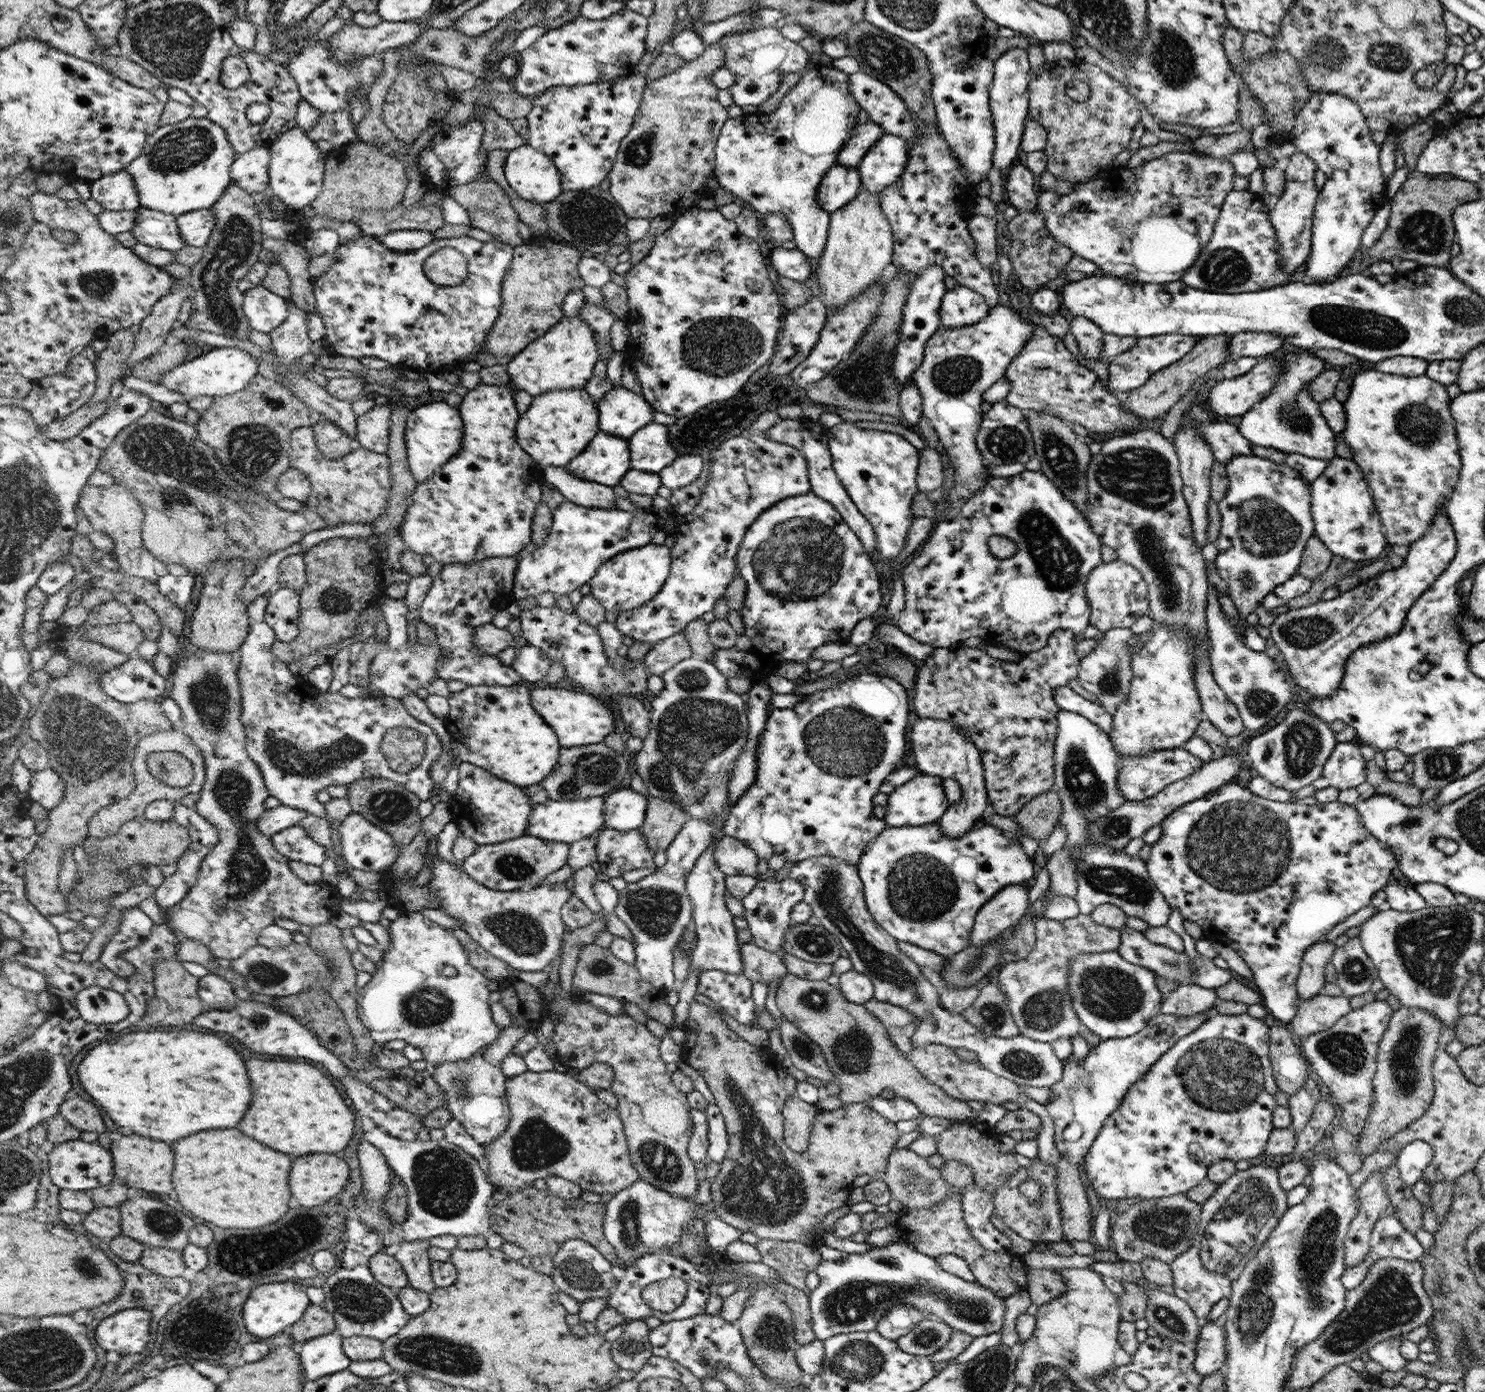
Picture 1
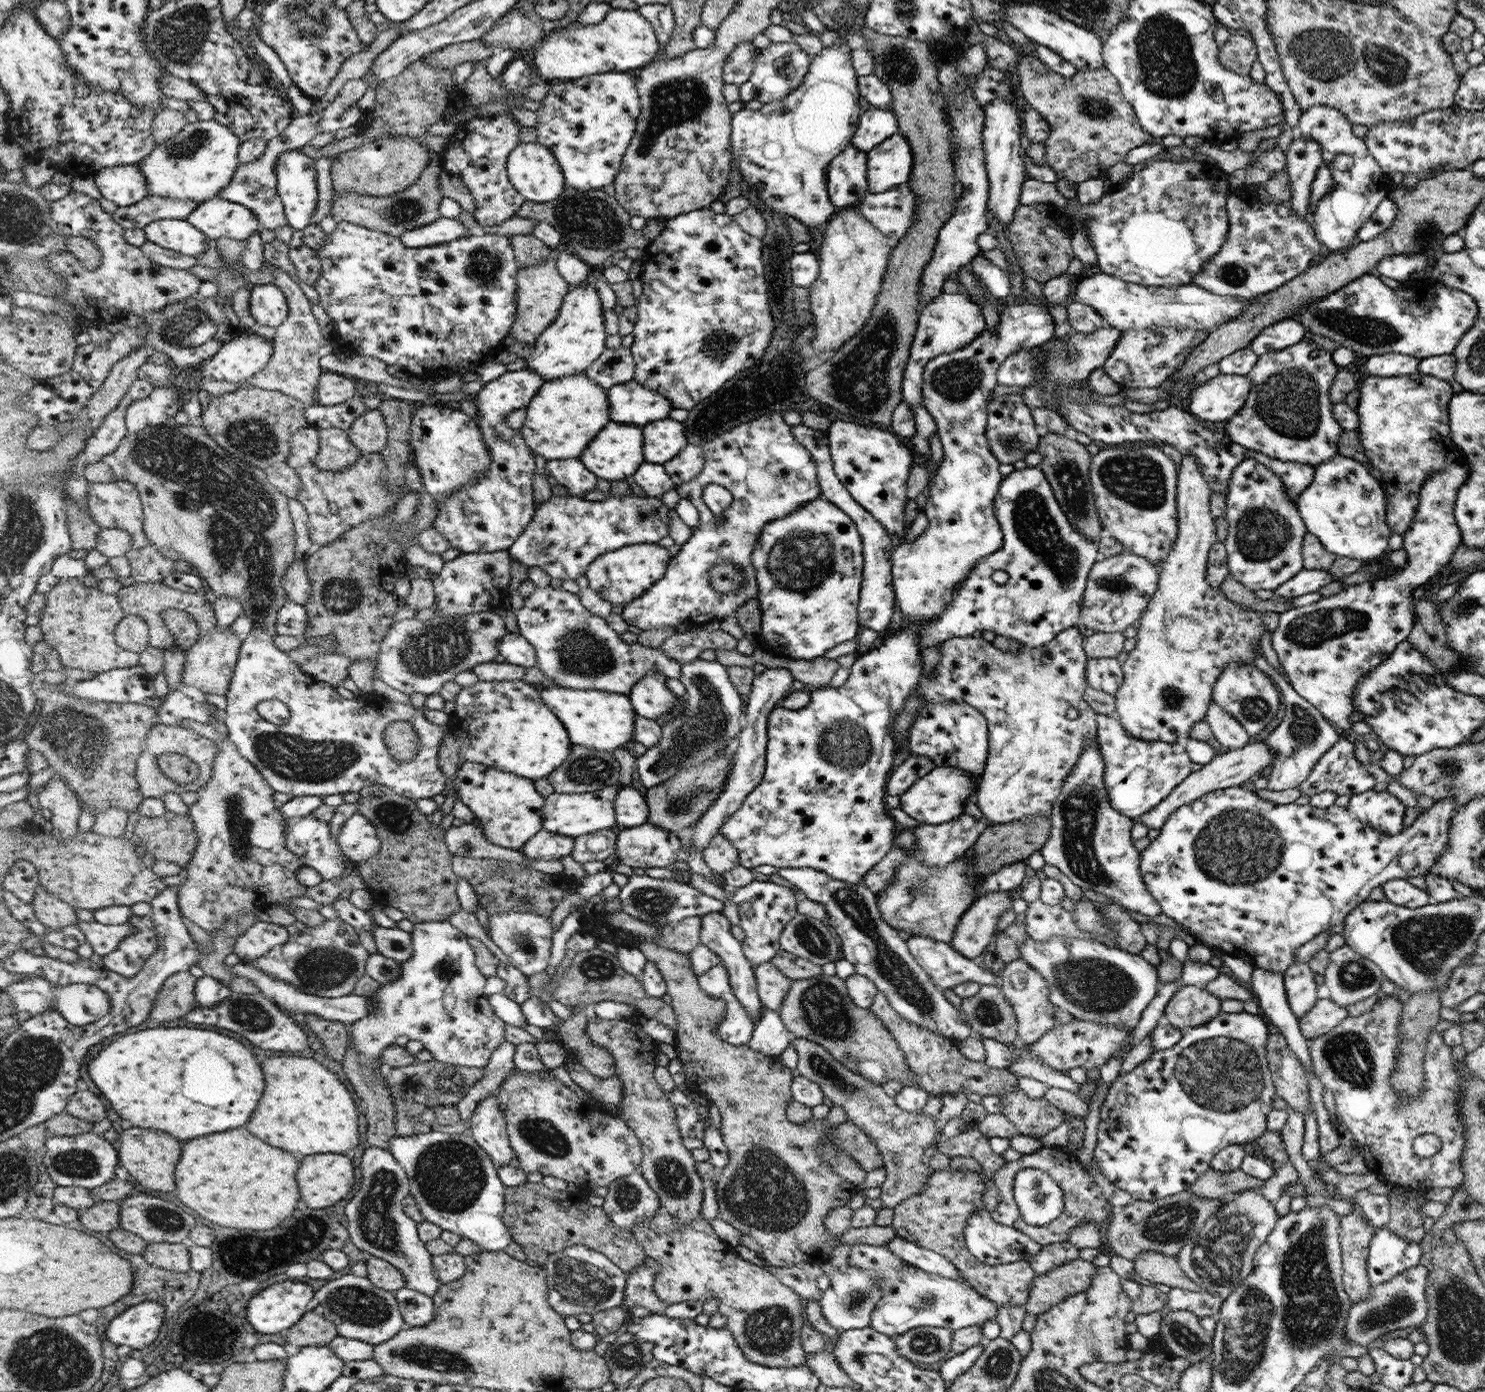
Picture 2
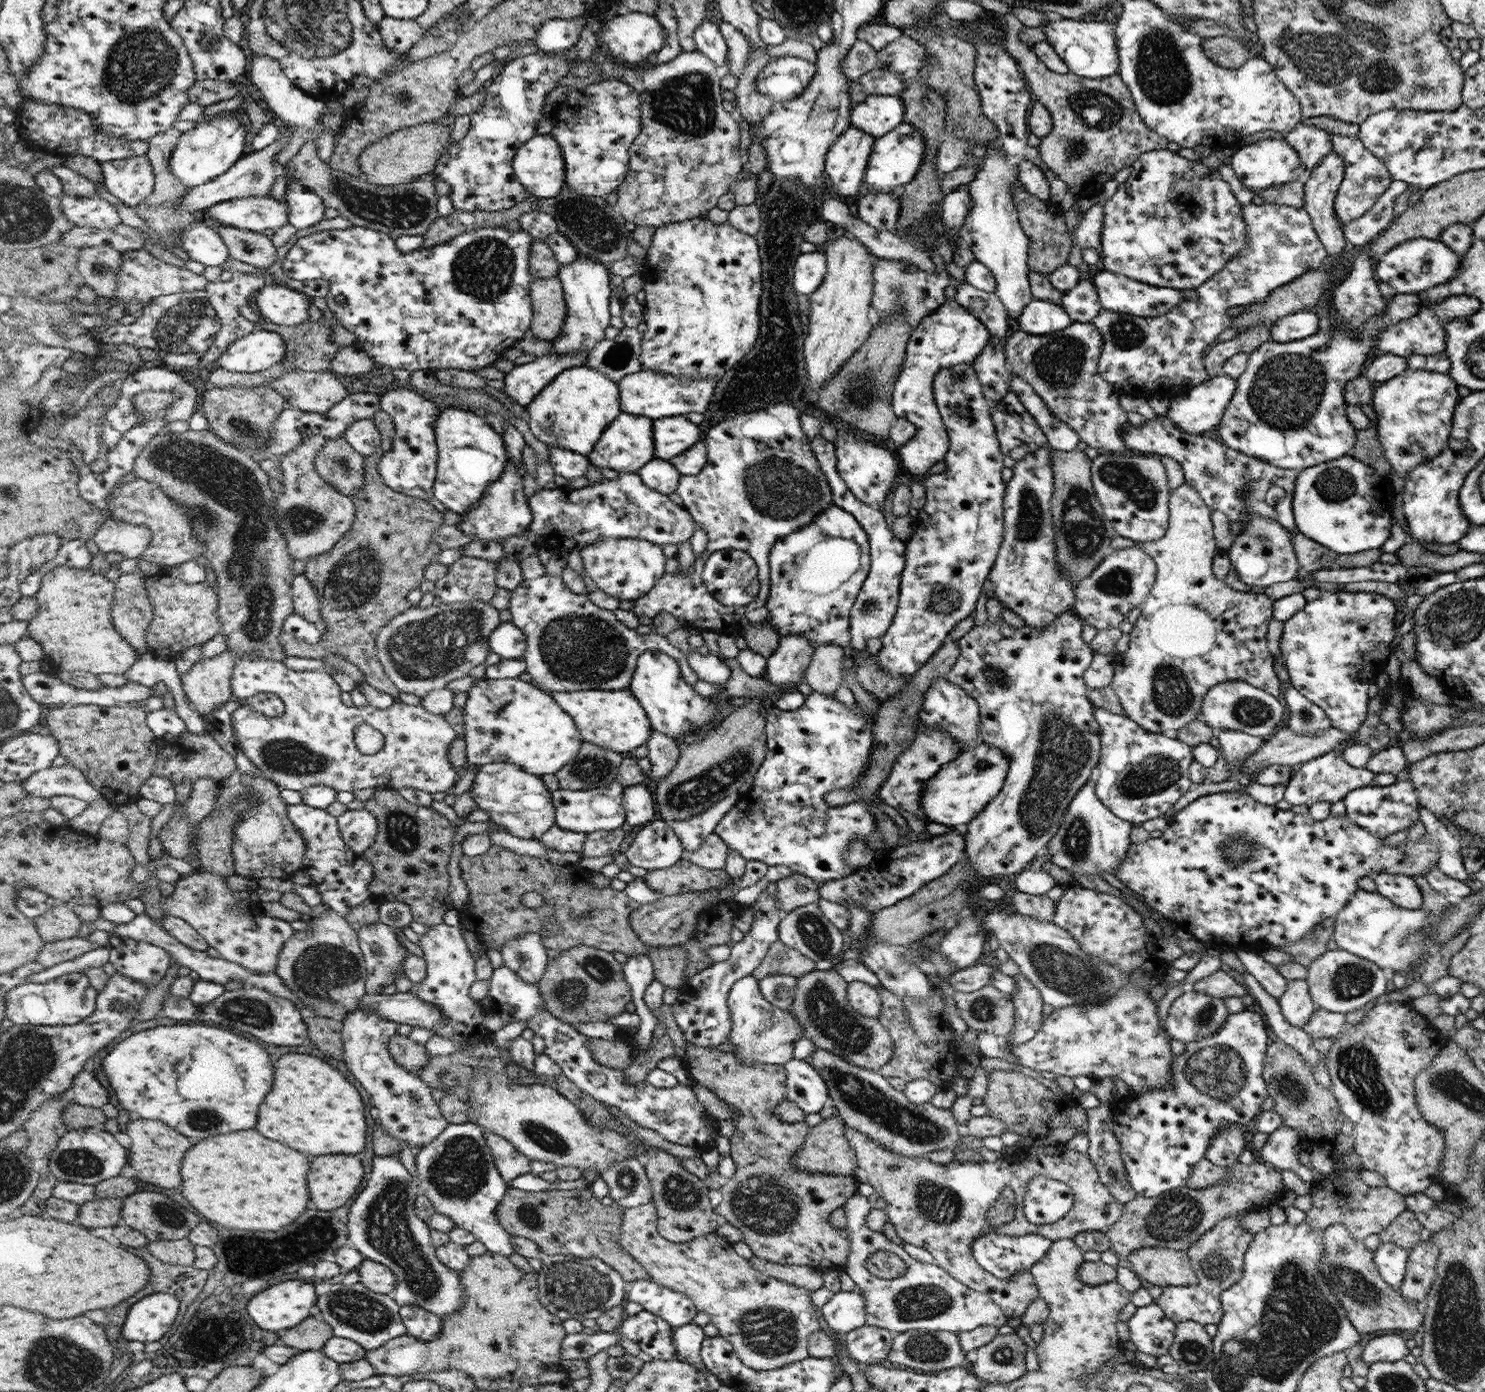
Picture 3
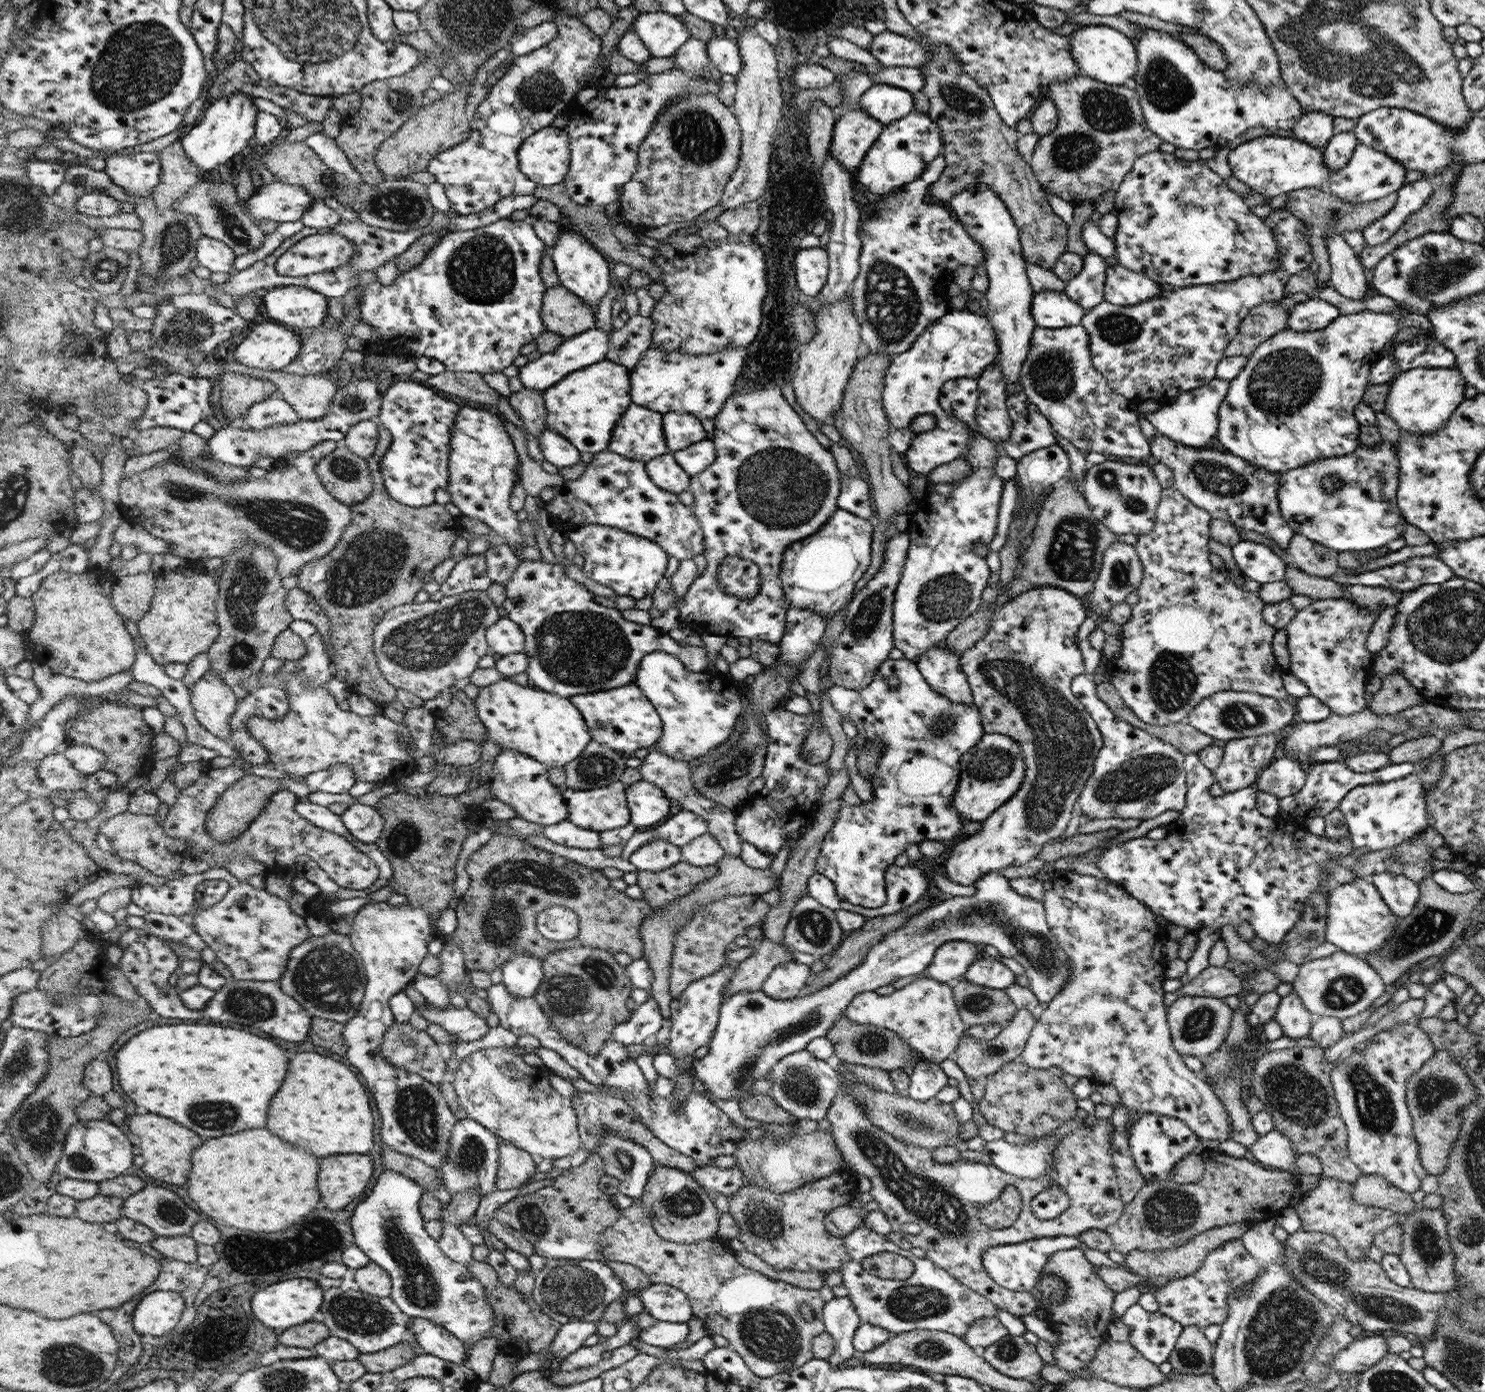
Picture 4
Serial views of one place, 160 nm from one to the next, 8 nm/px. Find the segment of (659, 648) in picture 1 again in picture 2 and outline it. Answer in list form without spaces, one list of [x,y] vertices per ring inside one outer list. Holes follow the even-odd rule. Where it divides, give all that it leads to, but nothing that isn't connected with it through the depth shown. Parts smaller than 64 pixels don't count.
[[[684,628],[661,644],[660,651],[668,658],[678,660],[682,666],[696,661],[706,649],[729,650],[737,648],[737,640],[721,629],[708,631],[685,630]]]

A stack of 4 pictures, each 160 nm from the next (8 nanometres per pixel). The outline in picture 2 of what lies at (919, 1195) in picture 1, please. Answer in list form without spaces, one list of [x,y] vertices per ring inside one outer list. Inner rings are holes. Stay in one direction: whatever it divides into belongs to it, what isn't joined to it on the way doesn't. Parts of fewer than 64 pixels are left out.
[[[795,1036],[790,1044],[798,1053],[795,1073],[819,1083],[826,1097],[832,1100],[836,1107],[842,1107],[846,1111],[847,1120],[854,1123],[860,1130],[864,1130],[878,1148],[886,1169],[886,1180],[880,1188],[883,1208],[894,1209],[906,1199],[912,1199],[924,1193],[928,1174],[930,1174],[928,1166],[924,1164],[924,1152],[926,1148],[930,1148],[930,1144],[932,1146],[936,1144],[937,1138],[940,1137],[936,1130],[938,1127],[932,1120],[934,1117],[921,1111],[902,1110],[895,1102],[895,1097],[884,1093],[882,1085],[870,1082],[863,1075],[844,1068],[819,1043]]]

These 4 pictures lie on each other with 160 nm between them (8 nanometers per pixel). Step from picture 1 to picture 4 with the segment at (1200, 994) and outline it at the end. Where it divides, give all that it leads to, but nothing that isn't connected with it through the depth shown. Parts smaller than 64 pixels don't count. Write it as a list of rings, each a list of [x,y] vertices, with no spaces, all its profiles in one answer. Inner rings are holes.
[[[1200,995],[1179,996],[1168,1008],[1167,1023],[1171,1032],[1174,1048],[1185,1056],[1204,1060],[1212,1051],[1220,1050],[1226,1040],[1232,1022],[1233,1009],[1219,998]]]

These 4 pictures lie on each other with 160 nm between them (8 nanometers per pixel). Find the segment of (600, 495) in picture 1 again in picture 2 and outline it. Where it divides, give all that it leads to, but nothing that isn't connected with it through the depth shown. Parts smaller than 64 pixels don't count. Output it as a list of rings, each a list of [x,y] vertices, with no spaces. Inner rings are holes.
[[[579,458],[566,460],[550,460],[545,464],[549,476],[556,479],[557,484],[567,488],[571,496],[583,497],[583,494],[596,489],[597,475],[592,474]]]

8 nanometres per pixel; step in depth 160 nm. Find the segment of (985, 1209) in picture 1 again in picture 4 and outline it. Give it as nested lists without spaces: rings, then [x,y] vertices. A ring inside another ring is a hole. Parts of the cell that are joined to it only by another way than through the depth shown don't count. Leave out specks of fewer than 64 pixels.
[[[1068,1235],[1003,1244],[986,1250],[987,1253],[983,1256],[983,1264],[987,1268],[988,1275],[999,1283],[1001,1287],[1007,1287],[1008,1290],[1016,1292],[1030,1292],[1037,1285],[1039,1276],[1043,1273],[1047,1263],[1059,1250],[1078,1247],[1081,1248],[1079,1238]]]

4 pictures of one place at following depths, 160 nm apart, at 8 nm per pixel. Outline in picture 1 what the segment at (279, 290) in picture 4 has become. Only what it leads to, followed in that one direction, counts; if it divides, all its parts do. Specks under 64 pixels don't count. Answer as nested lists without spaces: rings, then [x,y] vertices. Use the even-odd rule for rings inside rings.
[[[261,284],[243,294],[242,311],[251,328],[266,334],[282,325],[288,317],[287,300]]]

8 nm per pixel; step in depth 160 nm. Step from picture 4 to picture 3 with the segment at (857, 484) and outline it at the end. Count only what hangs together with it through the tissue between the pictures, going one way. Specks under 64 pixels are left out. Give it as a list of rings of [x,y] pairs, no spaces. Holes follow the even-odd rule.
[[[822,435],[811,439],[812,450],[815,457],[819,459],[819,466],[827,475],[827,481],[831,485],[833,504],[843,507],[850,514],[855,515],[870,539],[871,547],[871,570],[867,580],[863,582],[855,604],[851,608],[851,642],[848,648],[848,662],[857,666],[866,656],[866,642],[868,639],[885,637],[887,630],[893,624],[895,614],[899,606],[899,590],[902,588],[902,572],[906,566],[906,542],[893,535],[888,529],[888,524],[879,508],[868,506],[860,502],[850,487],[843,481],[838,471],[838,456],[835,454],[835,444],[828,442]]]

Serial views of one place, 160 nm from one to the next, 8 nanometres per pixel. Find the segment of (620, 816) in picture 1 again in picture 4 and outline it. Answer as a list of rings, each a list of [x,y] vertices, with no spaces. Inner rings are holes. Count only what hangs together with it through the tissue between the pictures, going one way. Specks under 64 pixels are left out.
[[[641,781],[627,785],[626,796],[631,823],[636,826],[650,826],[670,816],[670,802],[654,783]]]

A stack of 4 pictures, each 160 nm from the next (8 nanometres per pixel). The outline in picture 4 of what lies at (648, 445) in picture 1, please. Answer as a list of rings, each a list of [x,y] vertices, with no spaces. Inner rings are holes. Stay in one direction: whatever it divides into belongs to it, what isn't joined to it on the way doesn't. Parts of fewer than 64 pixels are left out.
[[[666,413],[663,415],[663,430],[666,432],[669,452],[688,449],[688,446],[709,438],[696,415]]]

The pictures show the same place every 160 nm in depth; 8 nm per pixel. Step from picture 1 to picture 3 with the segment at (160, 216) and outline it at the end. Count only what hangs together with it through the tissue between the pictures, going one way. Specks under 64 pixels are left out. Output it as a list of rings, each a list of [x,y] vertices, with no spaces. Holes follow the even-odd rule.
[[[206,221],[194,224],[186,232],[182,232],[182,248],[189,253],[190,258],[204,266],[221,266],[230,256],[219,234]]]

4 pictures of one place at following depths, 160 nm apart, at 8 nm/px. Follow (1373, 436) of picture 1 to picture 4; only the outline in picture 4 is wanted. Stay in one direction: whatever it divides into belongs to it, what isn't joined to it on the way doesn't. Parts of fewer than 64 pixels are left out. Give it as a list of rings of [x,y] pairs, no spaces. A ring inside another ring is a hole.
[[[1454,366],[1400,371],[1389,383],[1383,412],[1400,426],[1402,433],[1409,432],[1414,434],[1414,437],[1432,434],[1446,424],[1456,407],[1466,399],[1464,389],[1467,385],[1460,371]]]

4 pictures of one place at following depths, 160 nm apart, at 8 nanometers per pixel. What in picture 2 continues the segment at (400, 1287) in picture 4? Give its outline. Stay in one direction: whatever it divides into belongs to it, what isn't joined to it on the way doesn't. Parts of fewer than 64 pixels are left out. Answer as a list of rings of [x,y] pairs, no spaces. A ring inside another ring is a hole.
[[[370,1146],[360,1162],[360,1190],[348,1201],[344,1214],[348,1218],[350,1241],[361,1250],[390,1262],[406,1278],[406,1288],[434,1298],[441,1282],[435,1277],[432,1254],[419,1238],[418,1223],[403,1210],[403,1200],[411,1197],[411,1180],[407,1171],[387,1149]]]

